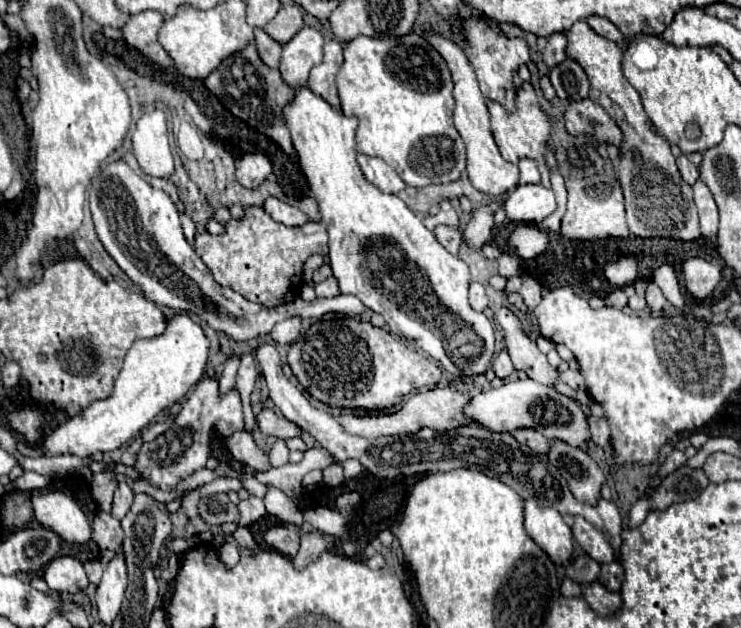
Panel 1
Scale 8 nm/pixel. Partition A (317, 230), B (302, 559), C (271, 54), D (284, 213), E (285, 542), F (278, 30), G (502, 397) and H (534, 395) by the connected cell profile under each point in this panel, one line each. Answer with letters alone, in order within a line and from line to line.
A
B
C
D
E
F
G H

